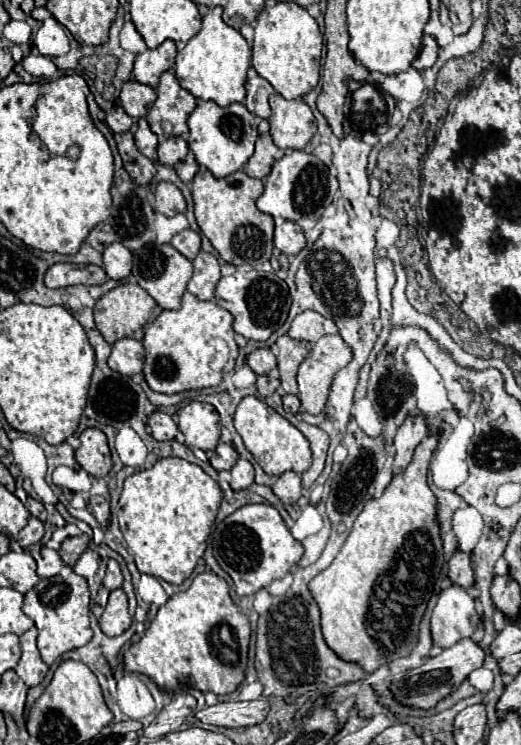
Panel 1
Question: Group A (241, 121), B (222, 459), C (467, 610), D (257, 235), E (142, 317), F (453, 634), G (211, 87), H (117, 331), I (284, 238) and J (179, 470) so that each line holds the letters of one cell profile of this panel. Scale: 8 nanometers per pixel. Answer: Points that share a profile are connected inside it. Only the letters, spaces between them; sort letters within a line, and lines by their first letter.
A
B
C F
D
E H
G
I
J

